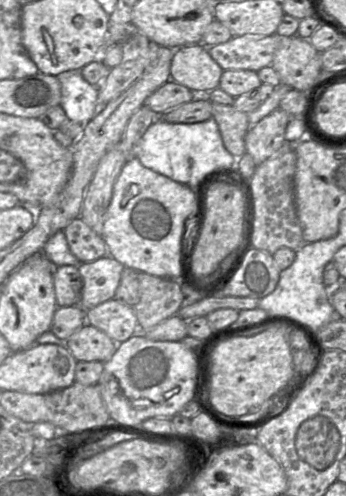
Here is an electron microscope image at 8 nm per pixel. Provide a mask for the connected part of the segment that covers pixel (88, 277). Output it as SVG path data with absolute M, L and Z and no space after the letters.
M107 255L98 260L80 263L82 291L78 306L88 311L114 298L125 266Z

